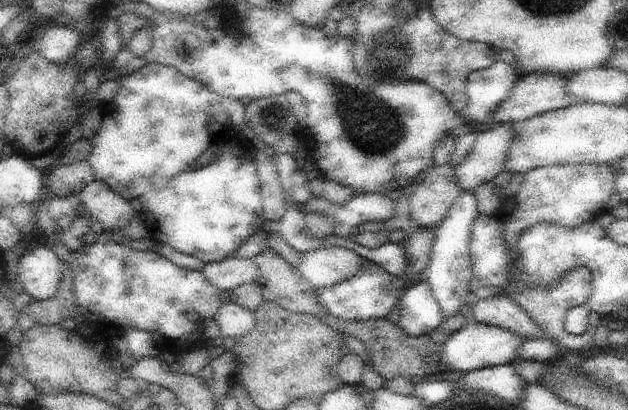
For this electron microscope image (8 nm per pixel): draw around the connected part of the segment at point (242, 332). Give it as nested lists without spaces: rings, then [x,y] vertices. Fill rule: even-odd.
[[[224,303],[218,309],[214,318],[220,327],[221,335],[239,339],[250,334],[255,327],[255,314],[238,303]]]

